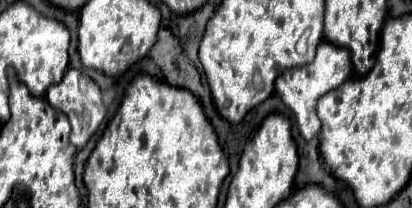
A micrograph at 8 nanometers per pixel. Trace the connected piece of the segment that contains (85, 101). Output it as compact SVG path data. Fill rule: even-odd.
M72 67L64 73L60 83L54 83L54 85L48 87L46 101L54 109L60 109L60 111L66 113L66 117L70 121L70 127L72 127L70 143L76 145L78 149L86 145L86 141L94 135L94 131L100 127L100 123L106 117L106 107L102 103L102 93L100 93L100 87L96 85L96 81L92 77L88 77L88 75L84 75L82 71L72 69Z

